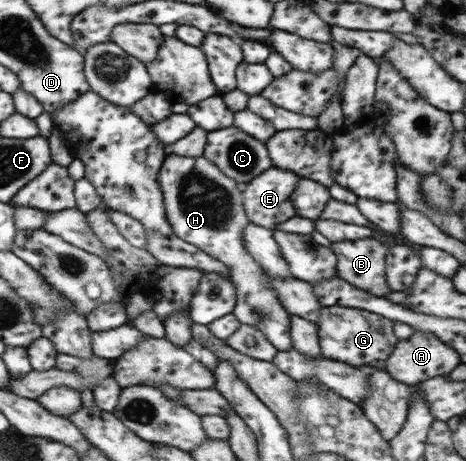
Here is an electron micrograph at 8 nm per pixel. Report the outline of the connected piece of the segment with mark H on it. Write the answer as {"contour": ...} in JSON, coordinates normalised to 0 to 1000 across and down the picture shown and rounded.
{"contour":[[[361,336],[352,345],[339,375],[339,401],[354,440],[358,482],[365,482],[371,503],[496,586],[494,607],[509,636],[500,681],[511,696],[552,709],[597,761],[627,751],[620,679],[577,618],[575,594],[524,538],[521,497],[536,479],[521,451],[519,406],[438,341],[412,345],[382,336]]]}

